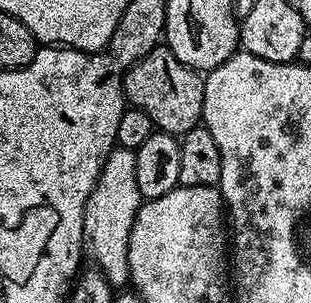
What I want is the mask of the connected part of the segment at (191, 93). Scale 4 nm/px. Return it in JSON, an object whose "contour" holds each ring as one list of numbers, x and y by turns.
{"contour":[[159,46,125,69,122,91,133,107,144,110,152,118,155,129,181,137,188,130,199,127,204,106,203,77,194,69,184,66,174,57,172,50]]}

